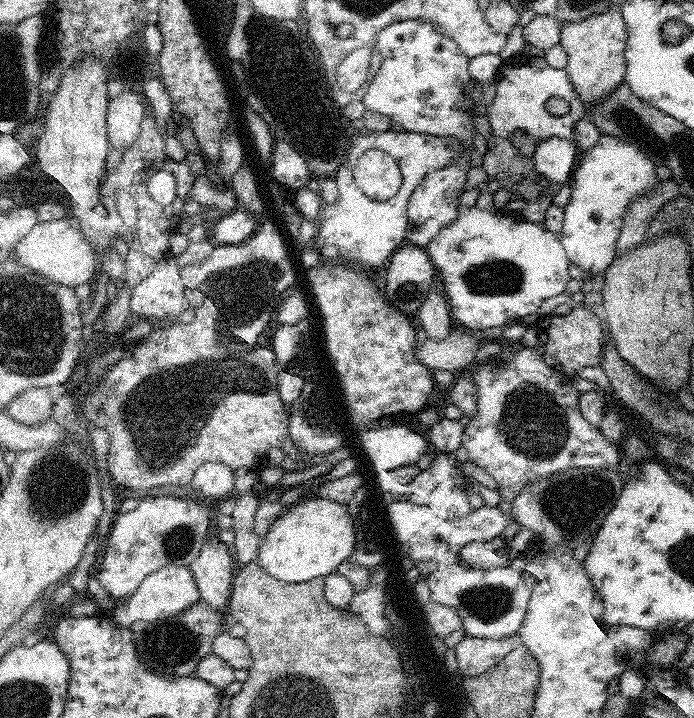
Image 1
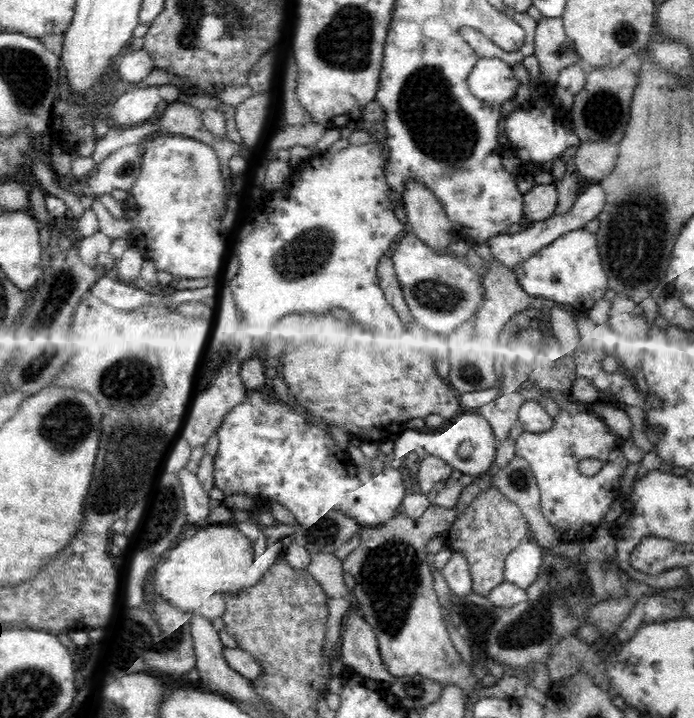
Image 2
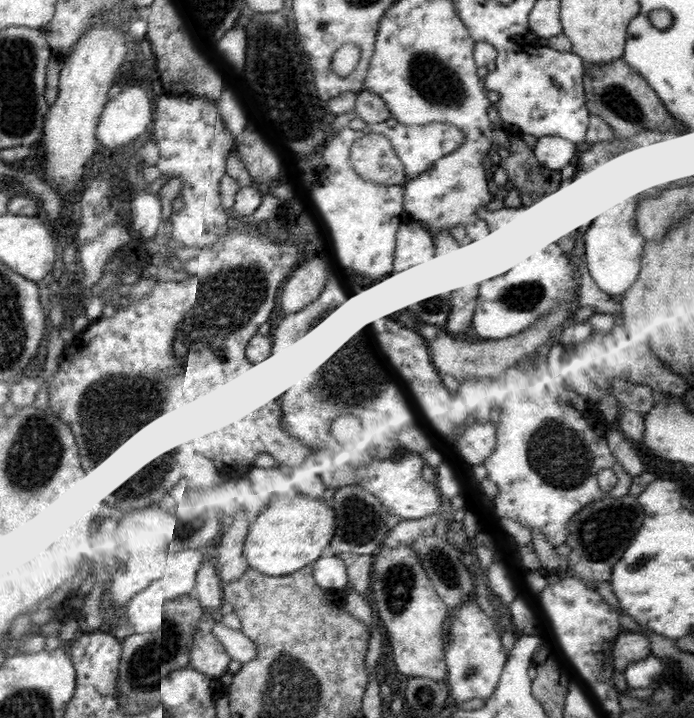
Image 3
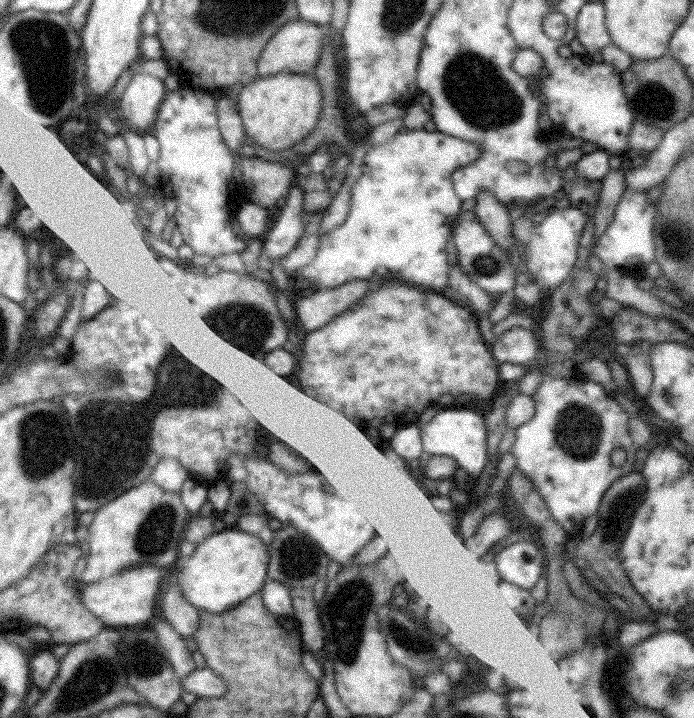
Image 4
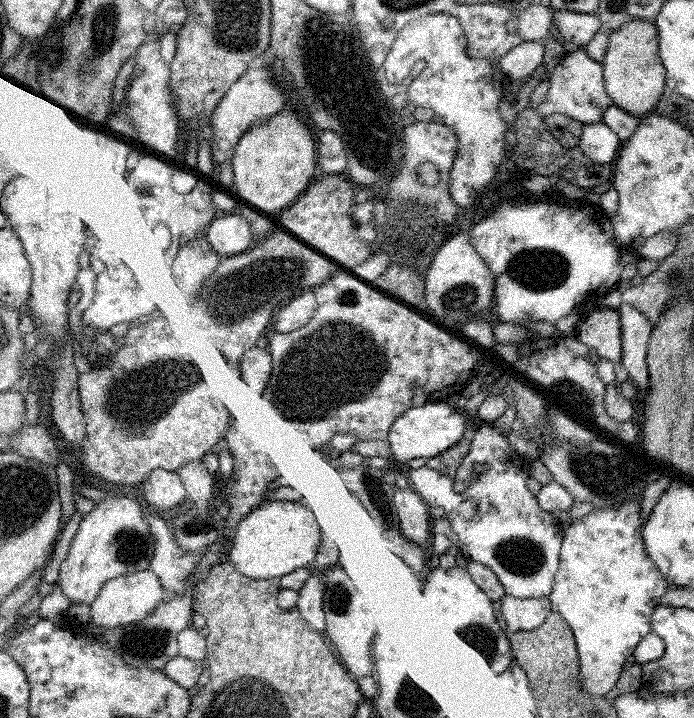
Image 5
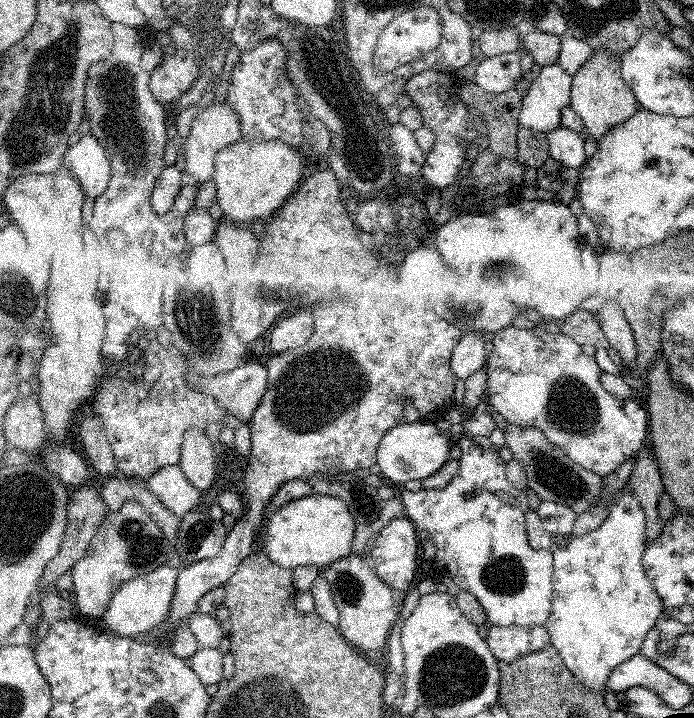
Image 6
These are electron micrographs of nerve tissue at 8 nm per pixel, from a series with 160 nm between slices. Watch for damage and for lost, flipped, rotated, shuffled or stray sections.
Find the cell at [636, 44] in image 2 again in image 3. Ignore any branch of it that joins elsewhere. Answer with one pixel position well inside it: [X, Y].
[594, 18]

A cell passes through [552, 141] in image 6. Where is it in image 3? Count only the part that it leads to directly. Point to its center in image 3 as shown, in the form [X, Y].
[555, 153]

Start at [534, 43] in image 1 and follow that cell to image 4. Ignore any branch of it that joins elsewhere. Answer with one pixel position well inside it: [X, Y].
[592, 31]

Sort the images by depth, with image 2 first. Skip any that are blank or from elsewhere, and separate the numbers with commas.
2, 4, 3, 1, 5, 6

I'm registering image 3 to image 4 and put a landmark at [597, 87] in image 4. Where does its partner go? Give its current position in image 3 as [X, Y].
[554, 80]

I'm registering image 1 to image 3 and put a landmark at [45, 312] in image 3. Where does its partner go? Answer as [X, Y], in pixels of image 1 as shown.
[89, 313]

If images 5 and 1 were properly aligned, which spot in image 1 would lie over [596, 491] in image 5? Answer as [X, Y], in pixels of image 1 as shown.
[549, 510]

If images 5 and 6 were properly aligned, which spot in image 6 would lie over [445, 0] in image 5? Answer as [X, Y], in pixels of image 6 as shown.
[423, 8]

